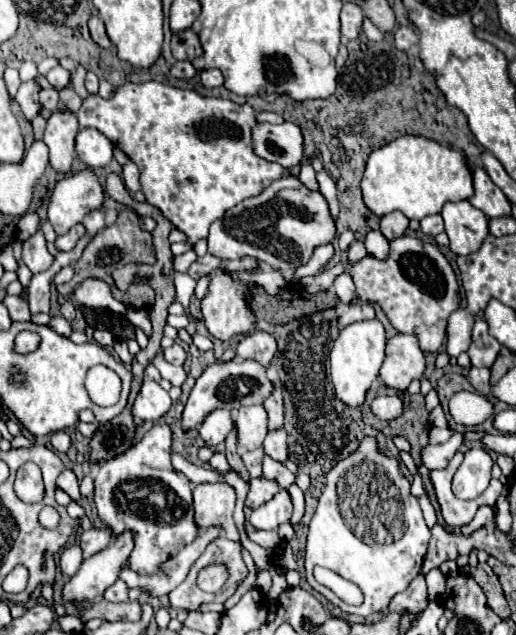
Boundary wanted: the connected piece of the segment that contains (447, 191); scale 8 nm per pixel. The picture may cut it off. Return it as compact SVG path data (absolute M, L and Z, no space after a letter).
M404 135L372 151L360 187L364 203L372 213L382 217L398 209L408 219L418 221L426 215L440 213L444 203L470 199L474 191L472 169L464 153L422 135Z

